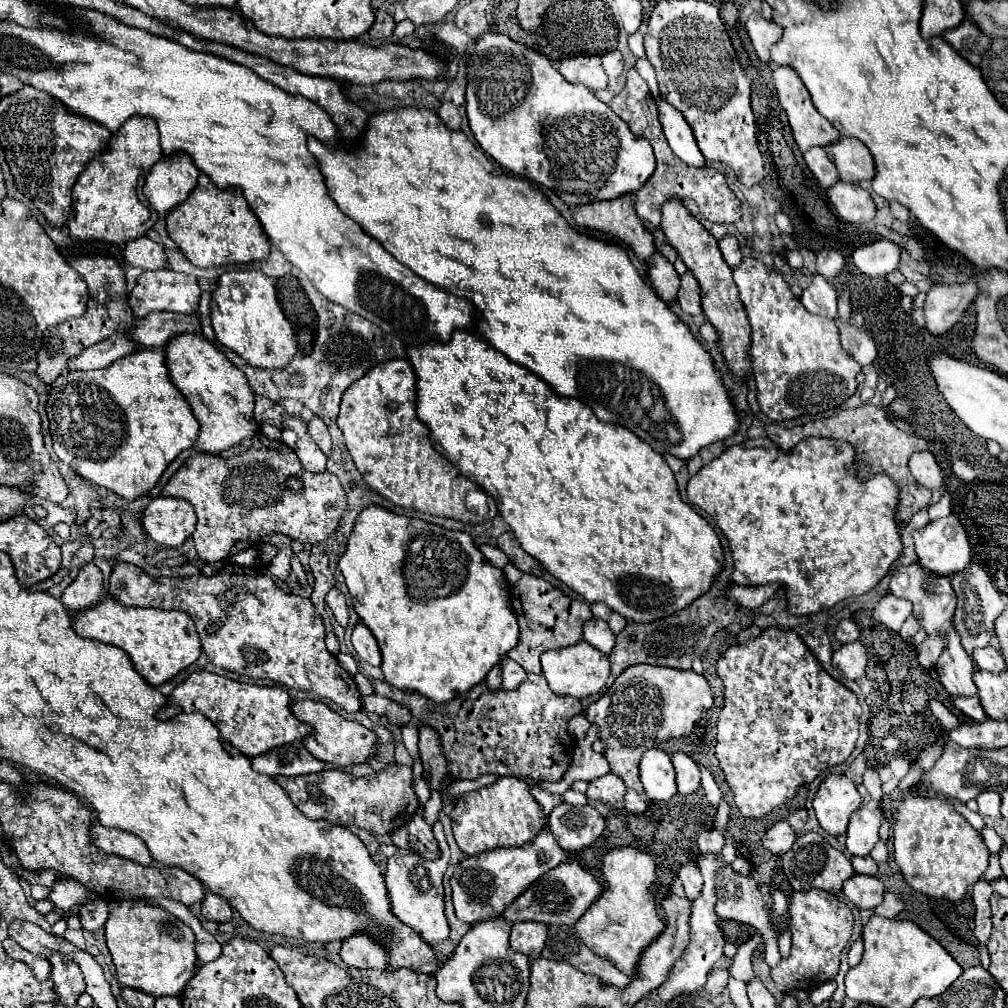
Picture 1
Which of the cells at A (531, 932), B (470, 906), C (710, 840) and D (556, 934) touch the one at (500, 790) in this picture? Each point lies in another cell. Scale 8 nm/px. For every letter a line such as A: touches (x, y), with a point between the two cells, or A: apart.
A: apart
B: touches (507, 847)
C: apart
D: apart

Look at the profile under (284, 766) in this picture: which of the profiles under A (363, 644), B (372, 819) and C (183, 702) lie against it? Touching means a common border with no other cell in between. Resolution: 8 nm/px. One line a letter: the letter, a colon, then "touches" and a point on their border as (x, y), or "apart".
A: apart
B: touches (299, 775)
C: touches (276, 747)

